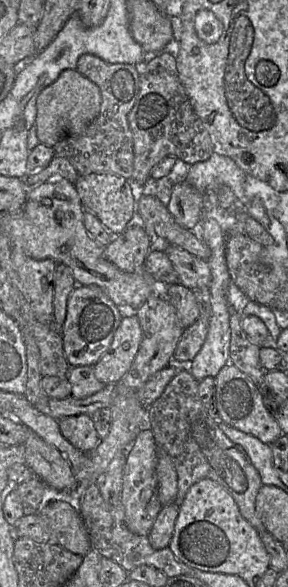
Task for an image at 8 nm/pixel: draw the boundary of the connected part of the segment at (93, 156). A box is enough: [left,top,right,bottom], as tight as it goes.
[53,54,140,181]

